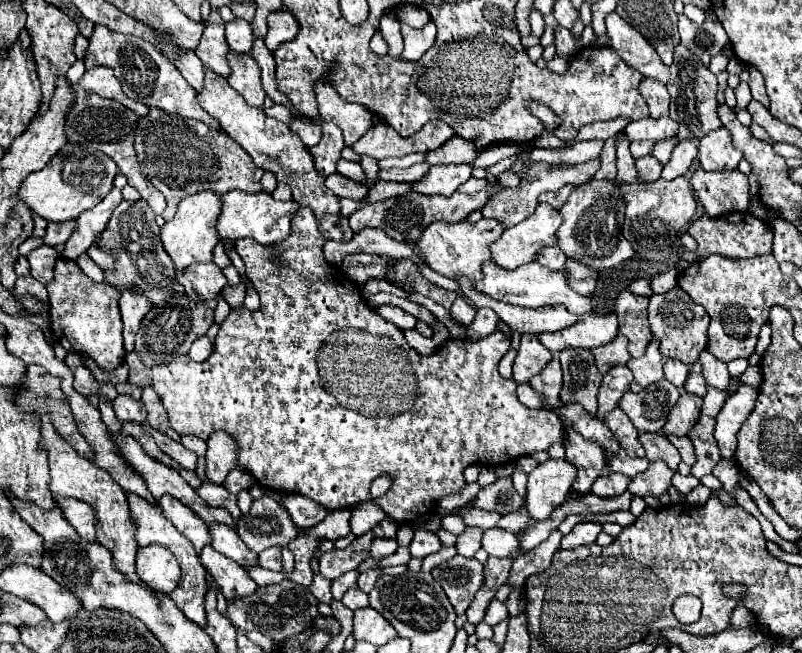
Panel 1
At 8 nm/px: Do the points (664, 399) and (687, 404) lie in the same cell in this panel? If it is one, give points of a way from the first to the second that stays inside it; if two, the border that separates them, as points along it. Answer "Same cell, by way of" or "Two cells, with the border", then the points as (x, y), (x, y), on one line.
Two cells, with the border (662, 433), (664, 425), (667, 423), (667, 418), (671, 413), (671, 408), (675, 406), (677, 400), (681, 397), (681, 390)

